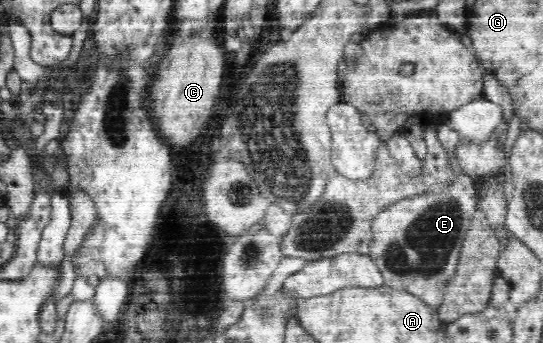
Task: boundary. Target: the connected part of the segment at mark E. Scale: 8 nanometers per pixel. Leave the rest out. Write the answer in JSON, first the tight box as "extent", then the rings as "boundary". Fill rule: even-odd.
{"extent":[368,126,479,309],"boundary":[[[437,126],[434,129],[442,144],[447,168],[451,177],[447,178],[440,191],[423,191],[413,197],[387,205],[374,215],[371,226],[371,241],[368,255],[382,274],[384,284],[396,289],[408,289],[417,294],[426,304],[438,309],[443,303],[446,283],[454,273],[459,249],[469,231],[476,205],[479,201],[474,179],[460,166],[457,145],[461,135],[452,127]]]}

